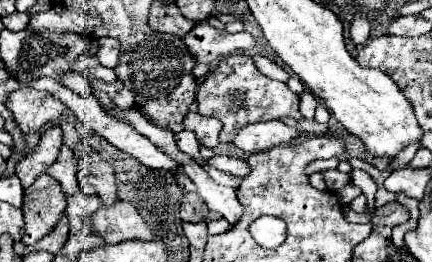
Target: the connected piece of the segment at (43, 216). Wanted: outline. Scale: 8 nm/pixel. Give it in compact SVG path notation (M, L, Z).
M44 173L34 181L34 185L30 185L30 189L24 189L22 215L26 227L20 241L24 245L40 241L46 233L54 229L64 209L66 209L66 199L60 183Z

